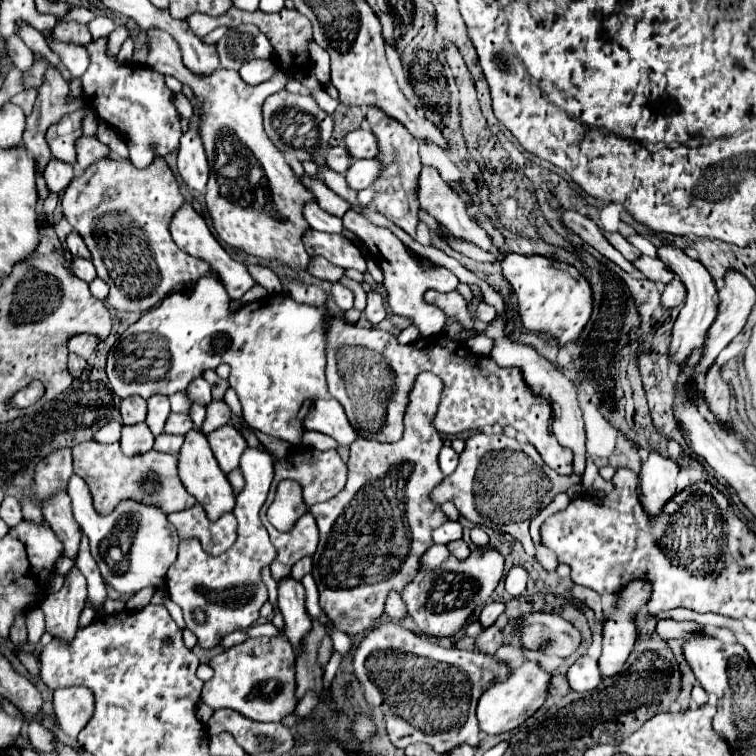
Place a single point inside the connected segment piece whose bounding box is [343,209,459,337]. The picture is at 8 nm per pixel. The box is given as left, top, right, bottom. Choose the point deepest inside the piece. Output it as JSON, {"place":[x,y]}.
{"place":[406,282]}

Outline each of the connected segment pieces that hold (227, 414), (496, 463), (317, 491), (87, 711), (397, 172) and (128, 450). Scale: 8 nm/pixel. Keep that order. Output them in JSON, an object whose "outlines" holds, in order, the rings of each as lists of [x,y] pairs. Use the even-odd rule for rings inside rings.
{"outlines":[[[[221,399],[221,401],[211,401],[207,405],[207,419],[201,427],[201,433],[211,433],[223,425],[227,425],[231,419],[231,409],[229,405]]],[[[475,433],[467,439],[465,451],[461,453],[457,469],[447,475],[431,493],[431,499],[441,505],[443,501],[453,501],[461,515],[465,515],[469,521],[477,525],[485,525],[491,529],[499,529],[503,533],[511,533],[517,541],[521,541],[523,549],[529,557],[535,557],[535,545],[529,535],[529,521],[551,503],[551,499],[567,491],[571,485],[579,485],[579,475],[557,475],[551,469],[543,467],[543,461],[533,445],[519,443],[517,439],[511,439],[507,435],[487,435],[487,433]],[[501,451],[521,451],[527,457],[497,457]],[[529,461],[539,465],[535,475],[535,467],[529,467]]],[[[295,445],[287,459],[283,459],[281,463],[275,461],[275,479],[271,483],[271,491],[269,491],[269,497],[267,497],[269,501],[273,501],[273,487],[277,487],[277,483],[281,479],[297,481],[301,485],[301,489],[303,489],[305,505],[311,507],[315,503],[333,499],[333,495],[337,495],[345,487],[347,465],[343,463],[343,459],[339,457],[337,451],[317,451],[317,449],[305,449],[301,445]]],[[[65,687],[53,693],[53,707],[59,727],[69,737],[77,737],[93,717],[93,691],[87,687]]],[[[371,107],[367,111],[367,121],[371,125],[373,135],[379,141],[377,159],[383,163],[383,173],[373,183],[373,189],[377,191],[373,207],[381,215],[385,215],[389,221],[393,221],[397,227],[407,231],[411,237],[415,237],[415,227],[419,223],[419,219],[417,219],[419,201],[417,201],[417,195],[415,195],[417,177],[419,177],[419,171],[421,171],[419,143],[409,131],[405,131],[405,127],[401,123],[397,123],[397,119],[389,119],[389,115],[385,115],[383,111],[377,111],[375,107]]],[[[137,423],[137,425],[125,425],[121,433],[121,449],[125,455],[139,455],[145,451],[151,451],[155,443],[153,433],[149,431],[147,423]]]]}

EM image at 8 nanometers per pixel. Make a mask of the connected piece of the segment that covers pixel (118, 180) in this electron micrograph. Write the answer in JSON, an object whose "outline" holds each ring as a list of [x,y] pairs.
{"outline":[[[163,157],[145,169],[133,167],[131,161],[99,159],[69,183],[61,199],[63,215],[87,243],[97,275],[109,285],[111,307],[149,311],[175,285],[195,283],[209,271],[205,261],[183,253],[171,239],[169,223],[181,203],[177,179]]]}

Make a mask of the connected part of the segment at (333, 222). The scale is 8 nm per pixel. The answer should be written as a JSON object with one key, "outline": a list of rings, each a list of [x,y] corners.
{"outline":[[[307,201],[303,205],[303,215],[305,215],[309,227],[315,231],[325,231],[325,233],[341,233],[343,231],[341,219],[325,213],[315,201]]]}

